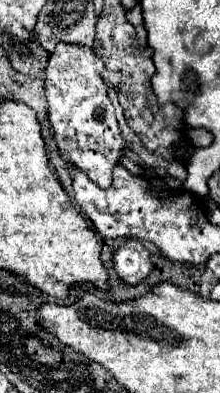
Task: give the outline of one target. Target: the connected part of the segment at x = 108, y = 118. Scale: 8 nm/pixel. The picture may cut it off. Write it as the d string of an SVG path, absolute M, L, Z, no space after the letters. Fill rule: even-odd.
M59 43L49 57L45 73L49 121L61 157L85 171L101 189L107 189L111 185L111 169L117 165L125 141L121 137L111 99L107 97L107 85L101 77L101 59L85 45Z

